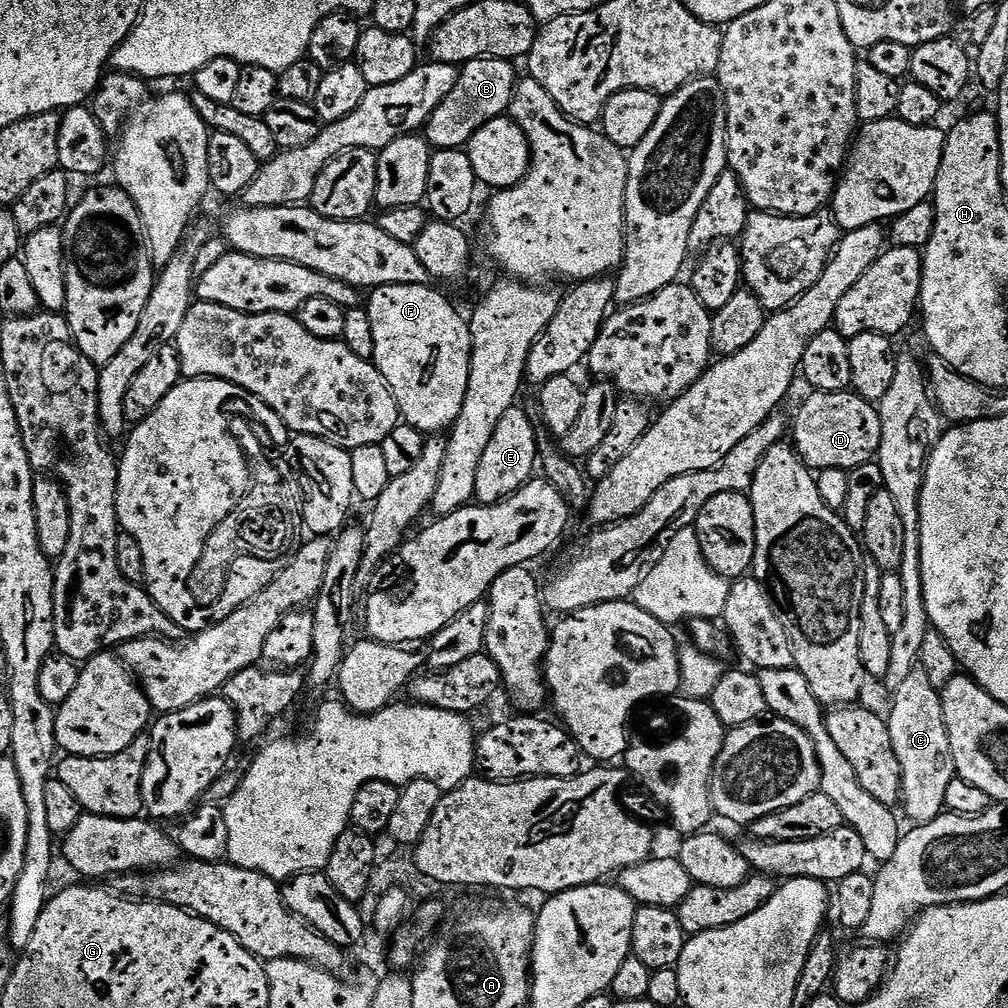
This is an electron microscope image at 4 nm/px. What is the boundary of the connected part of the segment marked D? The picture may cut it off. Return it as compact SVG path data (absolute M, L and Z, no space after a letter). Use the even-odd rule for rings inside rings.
M854 390L817 392L804 400L800 413L790 424L790 440L801 460L813 470L857 468L877 459L882 442L879 407L863 400Z

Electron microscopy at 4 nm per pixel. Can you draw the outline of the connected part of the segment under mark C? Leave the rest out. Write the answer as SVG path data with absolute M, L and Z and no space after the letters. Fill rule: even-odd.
M916 667L902 681L891 697L892 713L886 719L898 766L902 766L902 809L913 825L925 824L945 811L944 799L950 782L957 779L954 754L950 750L950 734L942 714L941 689L930 686L926 670Z

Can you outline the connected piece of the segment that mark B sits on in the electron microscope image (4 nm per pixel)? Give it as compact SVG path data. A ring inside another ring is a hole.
M478 58L462 65L454 90L446 94L446 102L442 102L428 119L426 139L433 149L464 148L470 137L486 126L486 122L505 115L516 89L516 68L513 61L494 58Z

